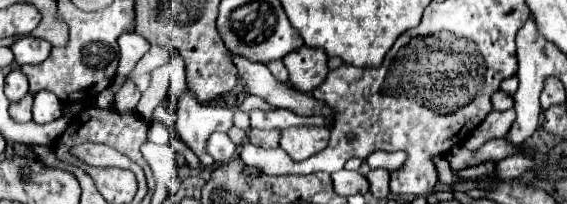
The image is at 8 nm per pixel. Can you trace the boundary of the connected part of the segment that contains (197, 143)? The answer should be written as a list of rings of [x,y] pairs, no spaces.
[[[170,90],[167,92],[169,105],[178,106],[178,124],[176,130],[180,132],[184,144],[198,156],[198,160],[210,160],[206,152],[206,142],[210,134],[225,131],[232,126],[232,110],[202,104],[194,98],[194,94],[184,94],[178,99]]]

